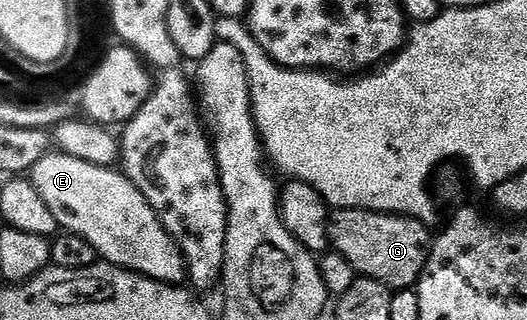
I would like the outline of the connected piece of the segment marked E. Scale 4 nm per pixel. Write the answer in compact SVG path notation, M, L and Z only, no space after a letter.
M52 151L32 167L29 180L37 187L37 195L45 199L45 207L53 211L60 230L76 233L93 243L106 264L118 265L164 285L179 285L187 277L183 252L165 231L153 207L149 207L143 192L118 168L93 167L85 159Z

